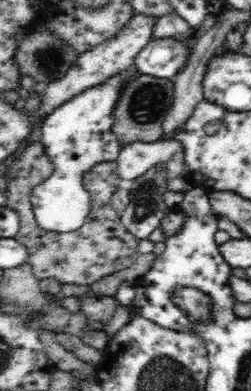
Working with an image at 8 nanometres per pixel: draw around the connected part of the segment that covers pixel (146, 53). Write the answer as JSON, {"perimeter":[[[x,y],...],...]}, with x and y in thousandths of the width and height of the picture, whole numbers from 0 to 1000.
{"perimeter":[[[757,84],[733,90],[729,97],[629,97],[602,102],[566,128],[542,141],[534,156],[534,176],[550,187],[618,194],[622,199],[693,199],[701,187],[713,187],[737,169],[749,133],[757,123],[741,115],[741,102]]]}

